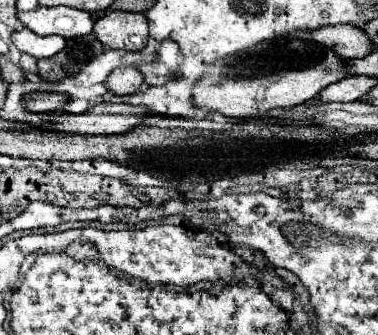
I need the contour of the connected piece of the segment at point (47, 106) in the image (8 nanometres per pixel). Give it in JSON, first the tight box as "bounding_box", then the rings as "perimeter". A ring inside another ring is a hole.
{"bounding_box":[24,92,68,112],"perimeter":[[[32,92],[24,96],[24,106],[30,112],[60,112],[68,102],[68,94],[48,94],[48,92]]]}

